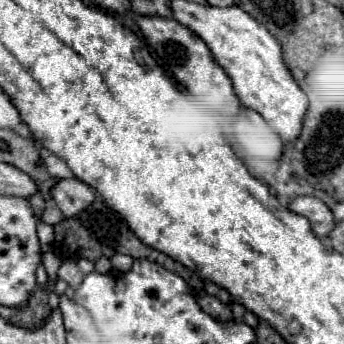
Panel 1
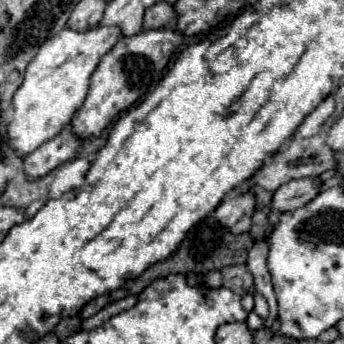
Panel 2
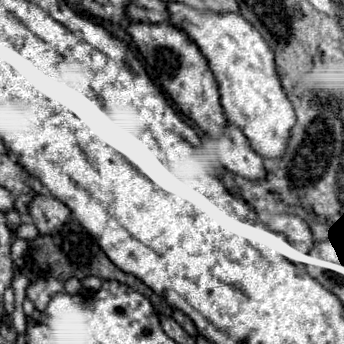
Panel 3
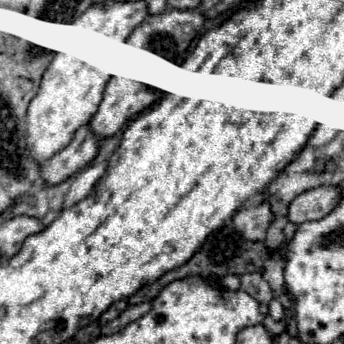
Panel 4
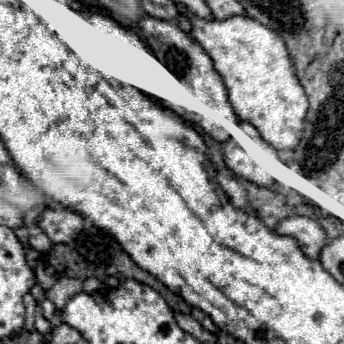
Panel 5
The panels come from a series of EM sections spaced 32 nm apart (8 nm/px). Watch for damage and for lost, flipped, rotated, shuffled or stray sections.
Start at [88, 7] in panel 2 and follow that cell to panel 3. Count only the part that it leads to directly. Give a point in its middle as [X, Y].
[218, 0]

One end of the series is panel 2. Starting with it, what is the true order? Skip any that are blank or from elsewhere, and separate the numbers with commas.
2, 4, 5, 3, 1

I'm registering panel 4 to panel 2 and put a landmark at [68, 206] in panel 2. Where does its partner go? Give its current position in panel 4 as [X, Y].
[82, 217]

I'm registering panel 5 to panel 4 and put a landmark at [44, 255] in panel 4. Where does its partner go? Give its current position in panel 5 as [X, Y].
[276, 261]

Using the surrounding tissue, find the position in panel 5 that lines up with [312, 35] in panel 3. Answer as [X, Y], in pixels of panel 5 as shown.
[322, 16]

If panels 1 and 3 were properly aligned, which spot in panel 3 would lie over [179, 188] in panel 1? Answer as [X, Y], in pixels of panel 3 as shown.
[149, 212]

